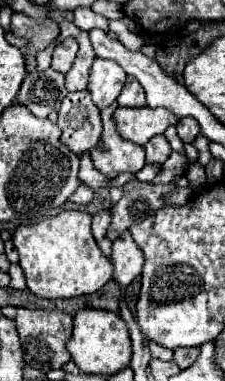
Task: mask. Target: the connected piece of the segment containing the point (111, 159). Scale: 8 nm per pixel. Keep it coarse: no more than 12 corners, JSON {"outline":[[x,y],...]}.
{"outline":[[117,104],[101,110],[103,144],[91,152],[107,178],[137,174],[145,166],[143,146],[117,132]]}

